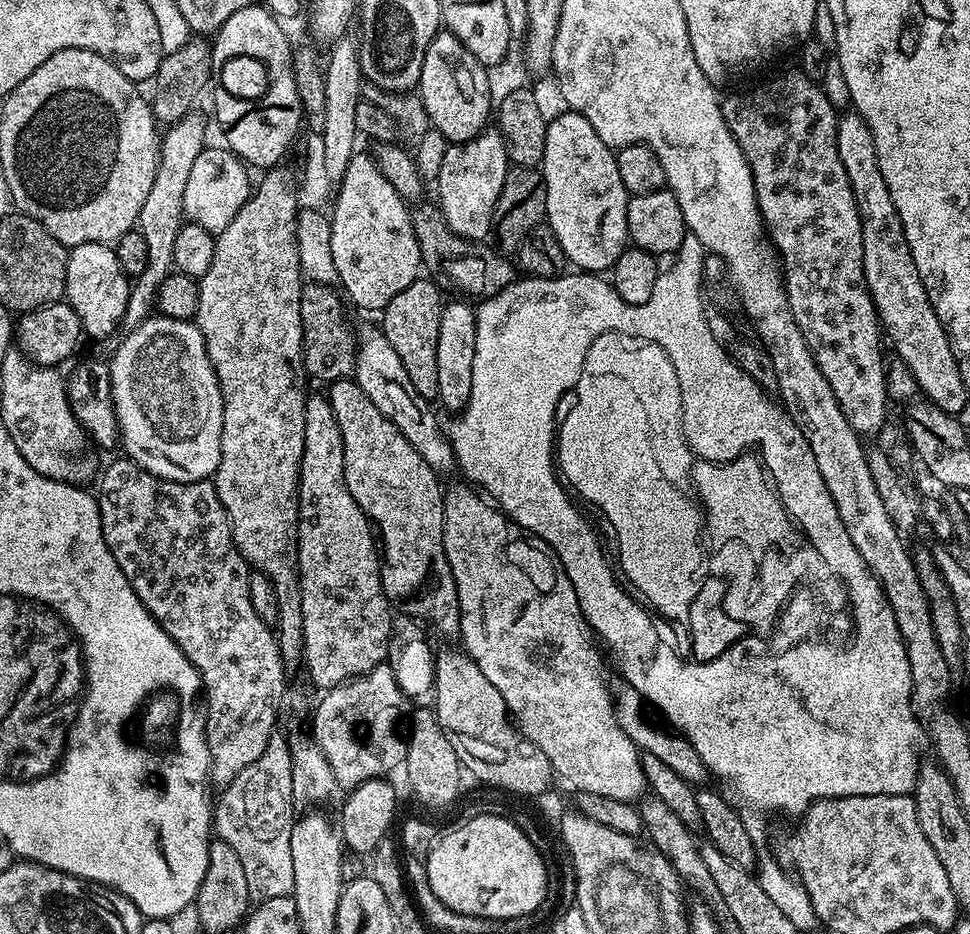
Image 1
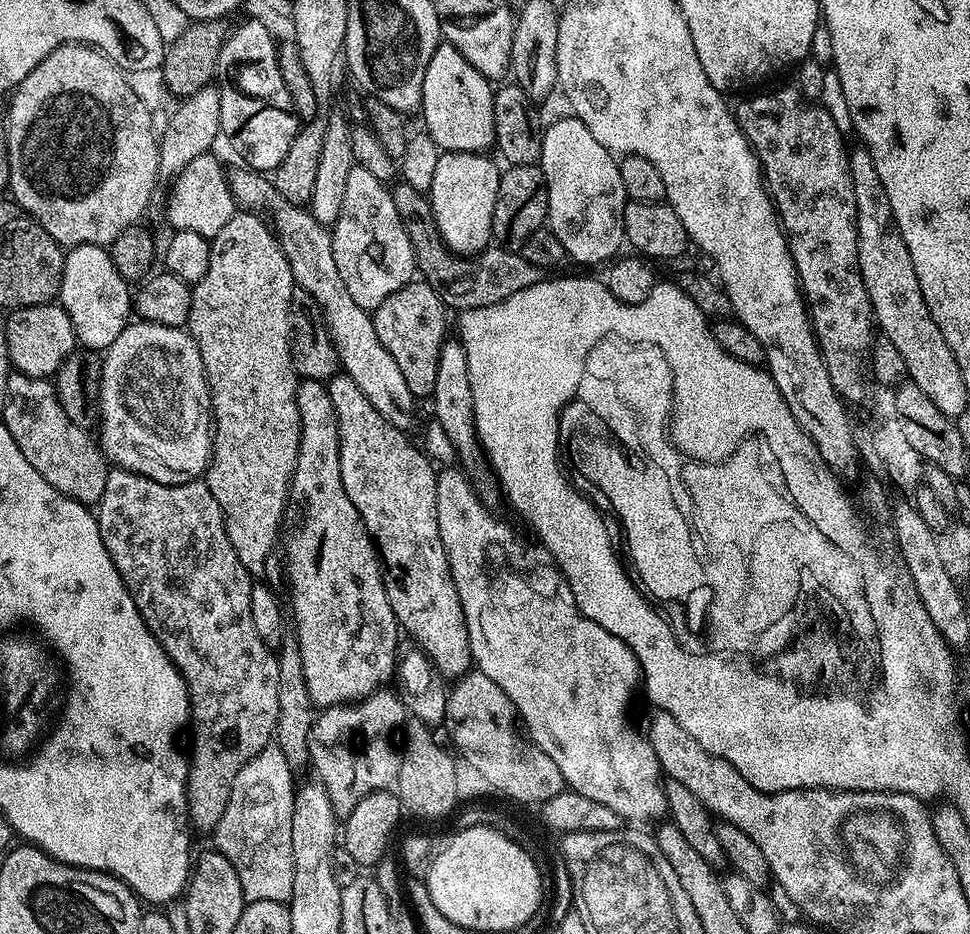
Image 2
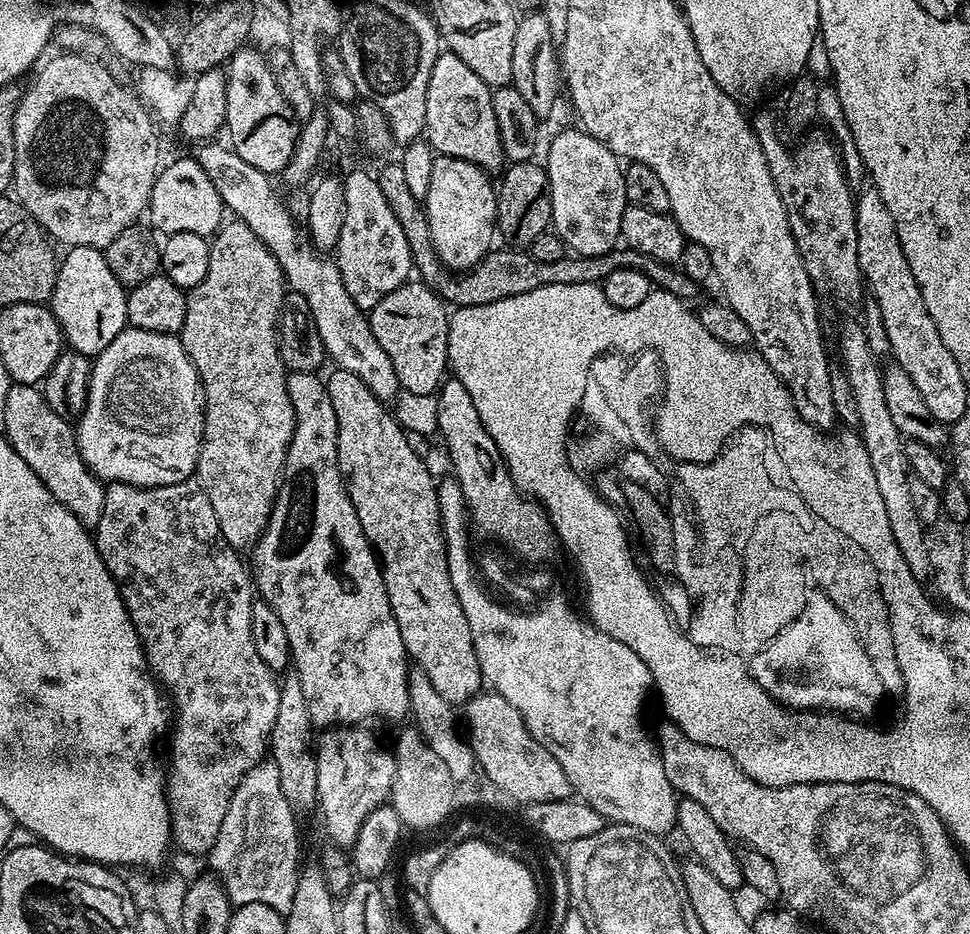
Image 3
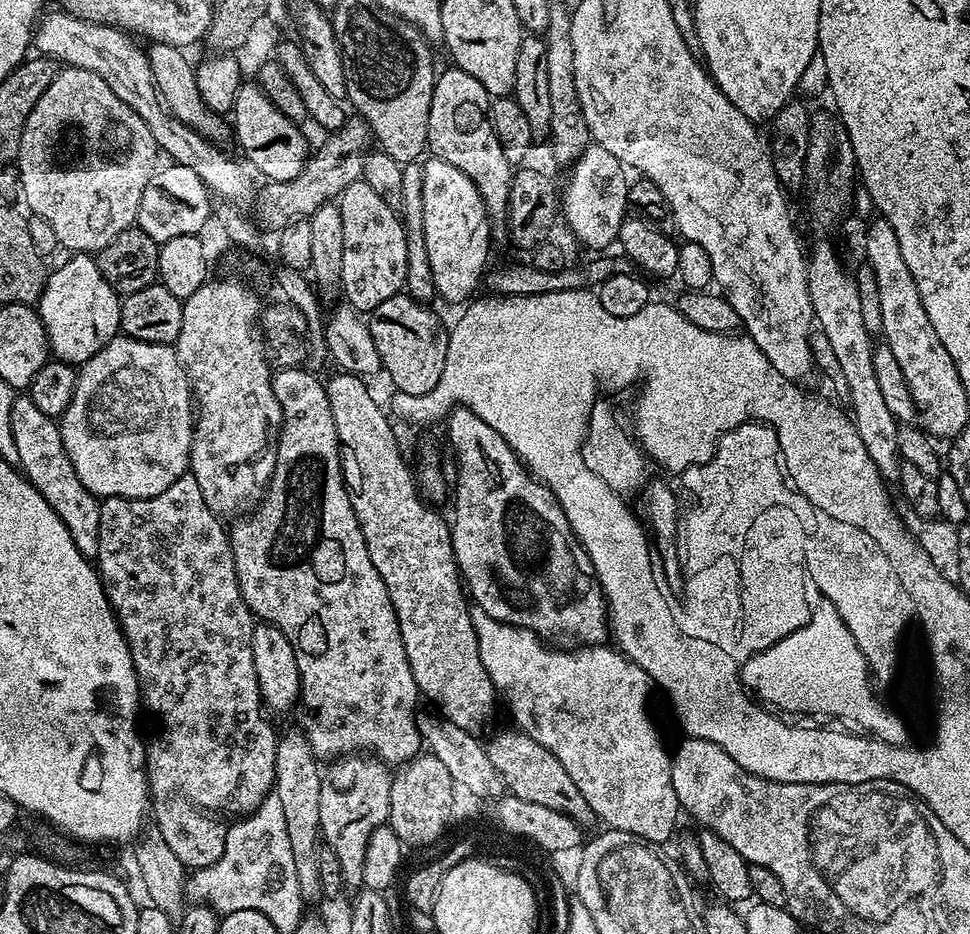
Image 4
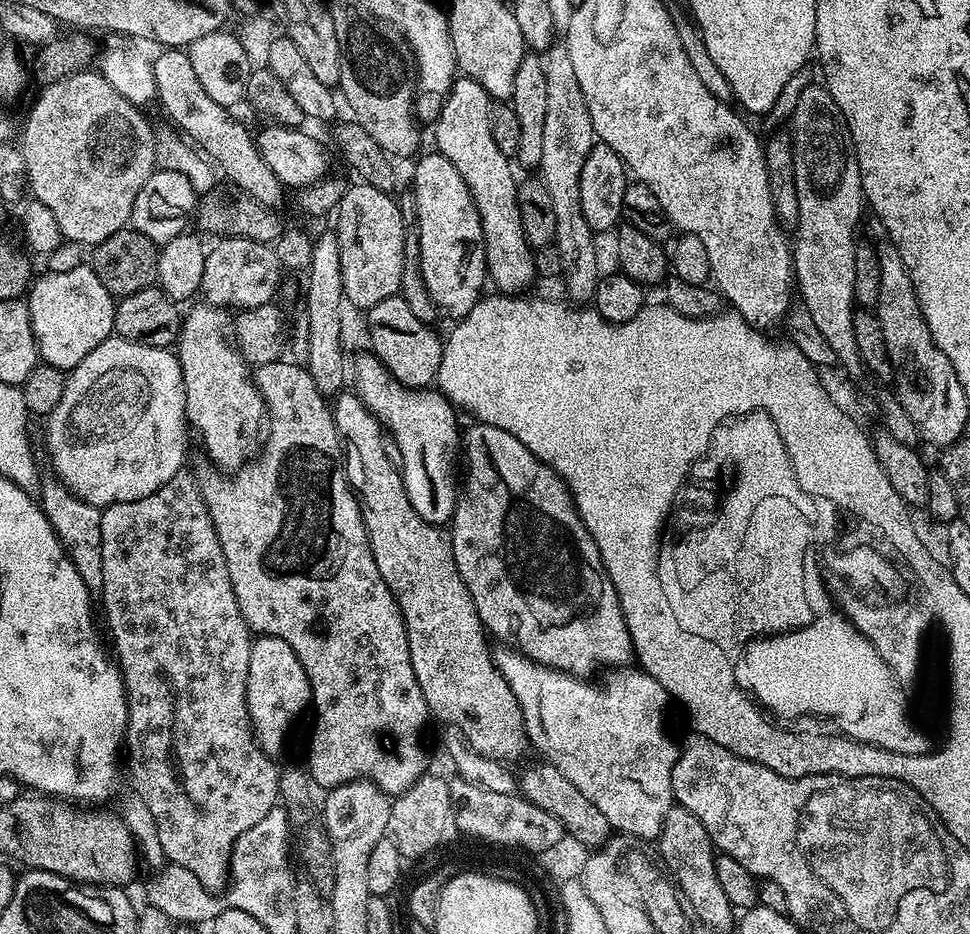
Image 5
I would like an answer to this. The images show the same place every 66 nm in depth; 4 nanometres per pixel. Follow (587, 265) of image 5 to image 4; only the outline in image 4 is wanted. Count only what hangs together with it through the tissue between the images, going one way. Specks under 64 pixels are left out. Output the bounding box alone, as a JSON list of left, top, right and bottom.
[543,2,590,166]

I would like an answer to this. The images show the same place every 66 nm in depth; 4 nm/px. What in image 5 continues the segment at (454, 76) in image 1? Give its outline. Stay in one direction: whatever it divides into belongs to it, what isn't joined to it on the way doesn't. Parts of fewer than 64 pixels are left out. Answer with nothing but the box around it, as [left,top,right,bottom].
[434,78,537,294]

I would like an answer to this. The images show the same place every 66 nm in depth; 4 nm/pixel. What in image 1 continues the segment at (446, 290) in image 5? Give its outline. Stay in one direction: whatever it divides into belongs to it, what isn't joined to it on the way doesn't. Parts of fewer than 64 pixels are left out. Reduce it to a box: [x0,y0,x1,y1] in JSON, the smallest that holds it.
[434,130,509,242]

